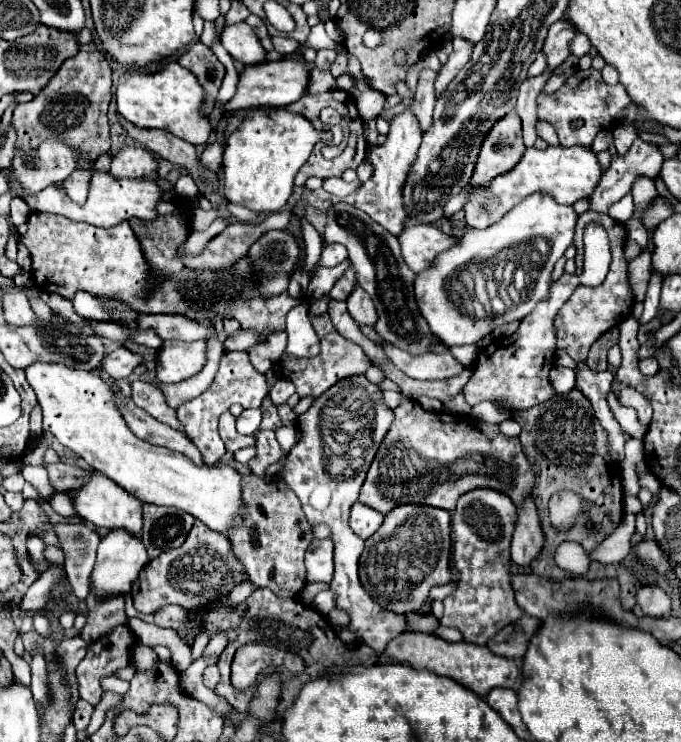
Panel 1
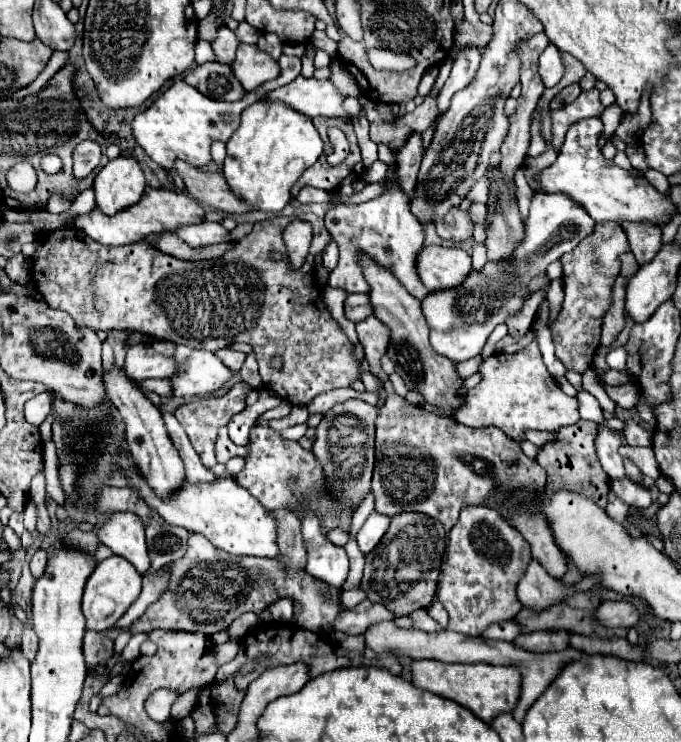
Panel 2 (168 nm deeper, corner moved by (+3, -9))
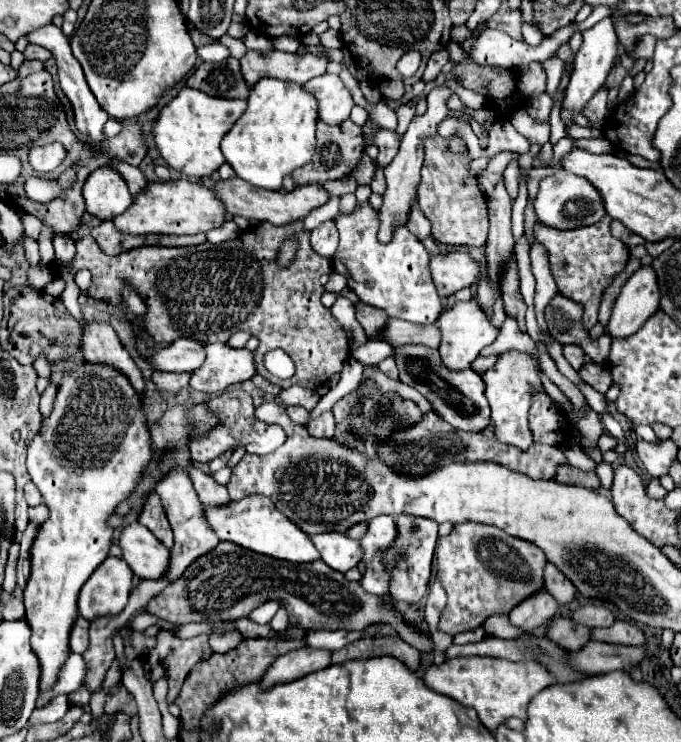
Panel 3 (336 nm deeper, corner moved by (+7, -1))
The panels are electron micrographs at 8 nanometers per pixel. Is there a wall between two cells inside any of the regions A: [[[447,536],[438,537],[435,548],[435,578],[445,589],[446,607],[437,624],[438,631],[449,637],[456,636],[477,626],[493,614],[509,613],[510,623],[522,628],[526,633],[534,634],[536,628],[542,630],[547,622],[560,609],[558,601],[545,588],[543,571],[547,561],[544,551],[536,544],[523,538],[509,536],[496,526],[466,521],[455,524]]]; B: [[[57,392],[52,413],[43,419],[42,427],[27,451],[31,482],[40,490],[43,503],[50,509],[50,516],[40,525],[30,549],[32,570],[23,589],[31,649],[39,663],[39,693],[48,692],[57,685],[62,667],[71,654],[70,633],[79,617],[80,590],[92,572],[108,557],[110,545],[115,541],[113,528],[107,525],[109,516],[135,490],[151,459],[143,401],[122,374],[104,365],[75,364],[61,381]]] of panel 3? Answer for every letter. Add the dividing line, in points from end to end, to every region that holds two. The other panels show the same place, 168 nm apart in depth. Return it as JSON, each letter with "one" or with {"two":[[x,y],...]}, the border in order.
{"A":{"two":[[544,587],[542,586],[524,597],[509,612]]},"B":"one"}

